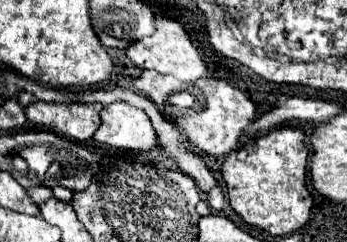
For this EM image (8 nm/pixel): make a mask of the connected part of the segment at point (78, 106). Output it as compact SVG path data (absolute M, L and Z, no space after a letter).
M35 101L25 109L25 115L31 123L75 141L87 141L97 131L97 103Z

